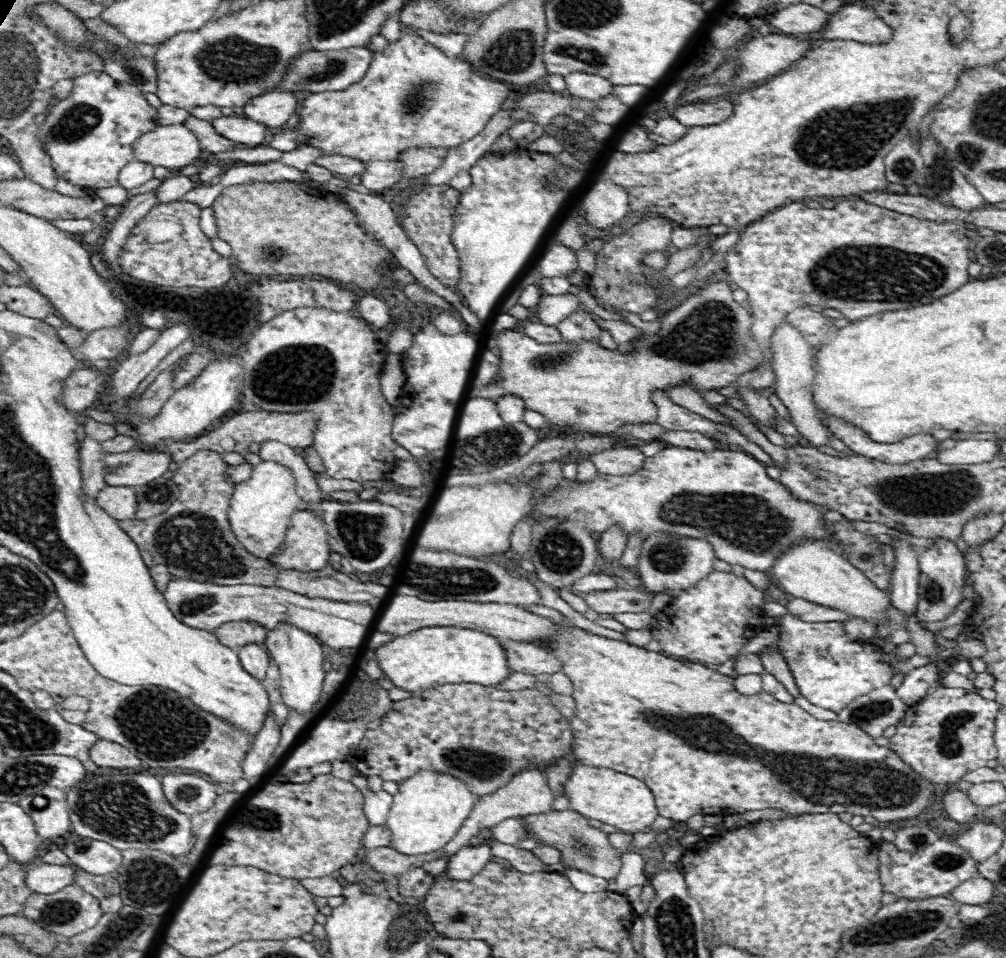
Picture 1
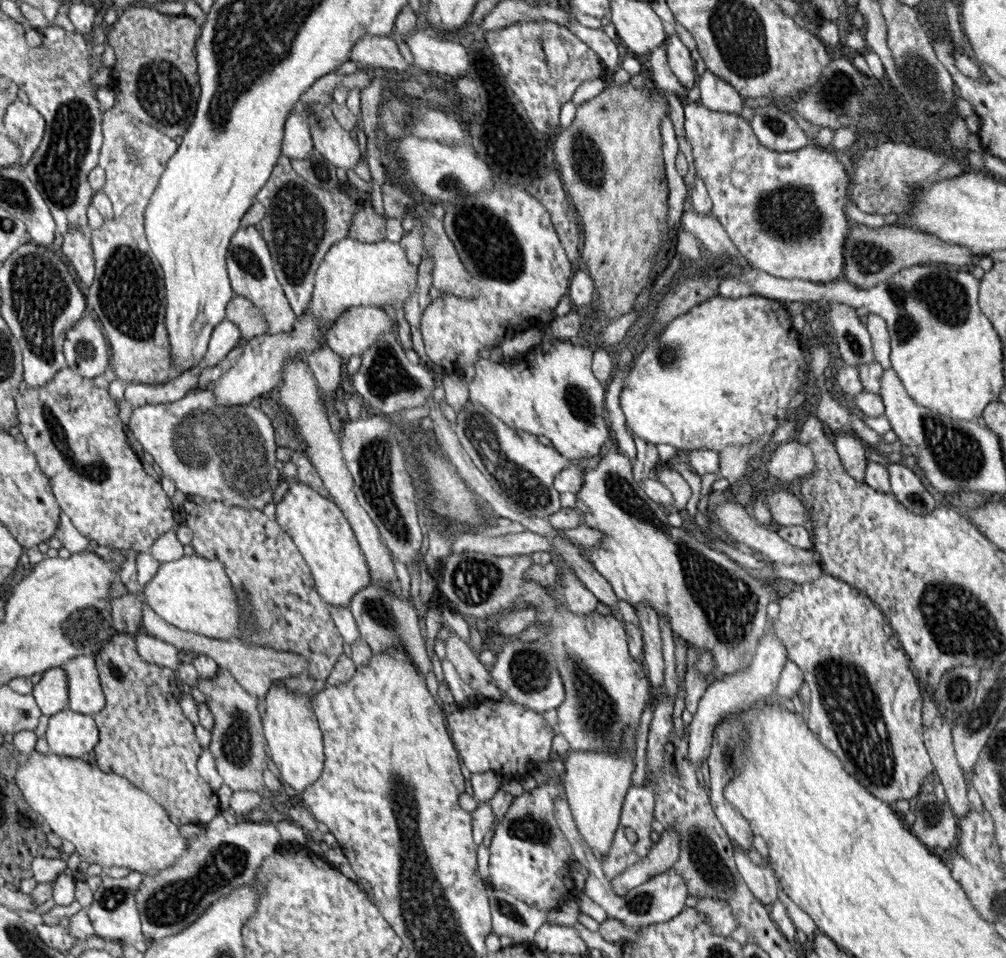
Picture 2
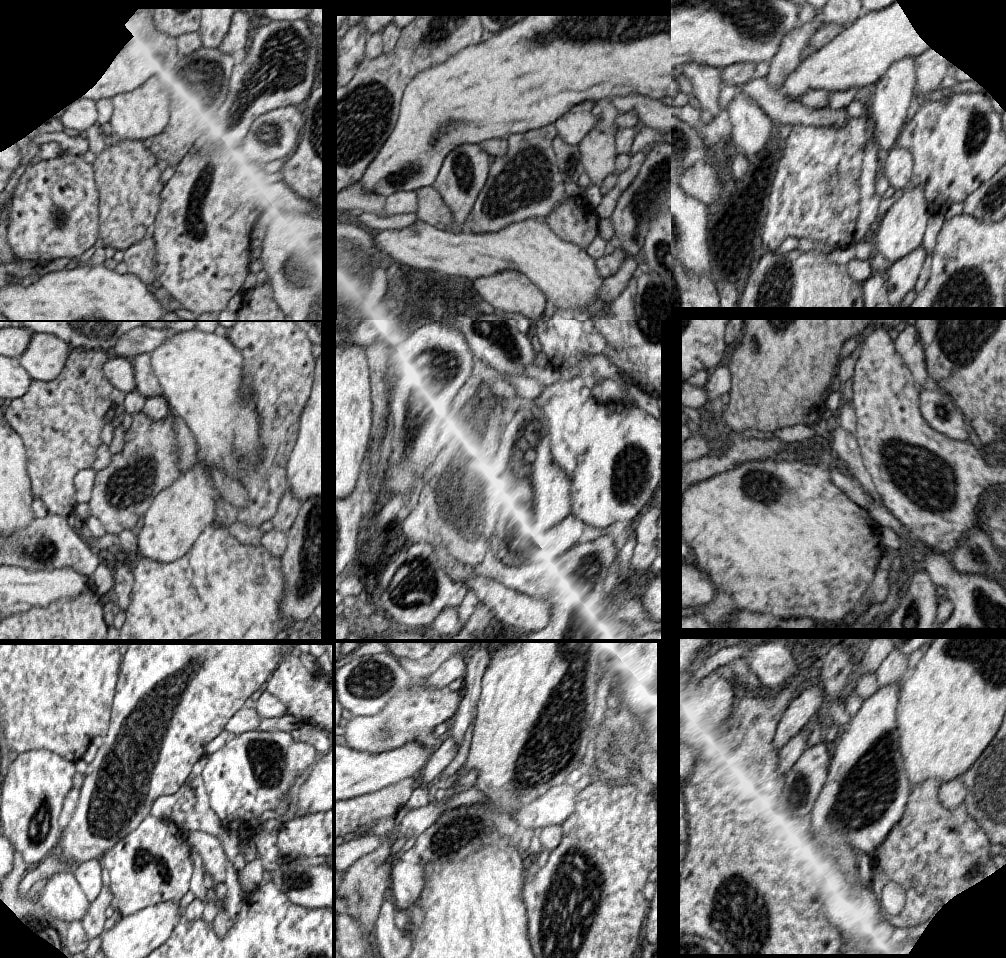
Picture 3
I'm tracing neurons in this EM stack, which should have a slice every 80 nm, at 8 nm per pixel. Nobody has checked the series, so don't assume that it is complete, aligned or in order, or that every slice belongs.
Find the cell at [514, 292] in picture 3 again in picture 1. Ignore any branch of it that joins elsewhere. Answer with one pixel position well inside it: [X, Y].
[305, 547]

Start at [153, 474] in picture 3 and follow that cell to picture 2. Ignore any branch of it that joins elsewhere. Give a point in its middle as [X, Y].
[237, 742]

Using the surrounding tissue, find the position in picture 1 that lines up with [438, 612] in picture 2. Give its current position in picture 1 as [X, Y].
[571, 590]

